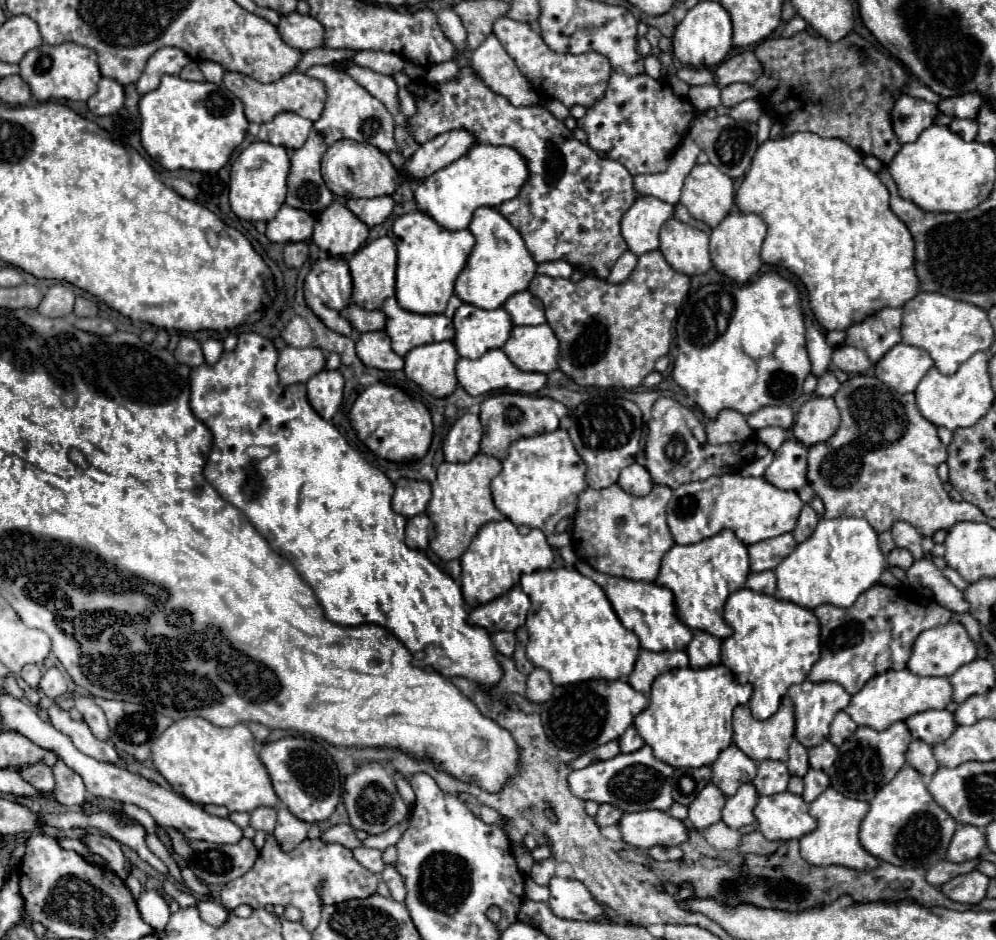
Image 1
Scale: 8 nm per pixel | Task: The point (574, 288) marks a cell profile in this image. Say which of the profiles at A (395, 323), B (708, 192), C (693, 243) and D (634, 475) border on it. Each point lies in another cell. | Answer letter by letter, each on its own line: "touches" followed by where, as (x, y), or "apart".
A: apart
B: apart
C: touches (671, 265)
D: apart

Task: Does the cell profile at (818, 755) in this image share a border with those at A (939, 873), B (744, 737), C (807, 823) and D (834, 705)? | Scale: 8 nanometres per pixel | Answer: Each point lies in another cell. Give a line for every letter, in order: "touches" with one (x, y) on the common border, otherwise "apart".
A: apart
B: apart
C: apart
D: touches (818, 744)

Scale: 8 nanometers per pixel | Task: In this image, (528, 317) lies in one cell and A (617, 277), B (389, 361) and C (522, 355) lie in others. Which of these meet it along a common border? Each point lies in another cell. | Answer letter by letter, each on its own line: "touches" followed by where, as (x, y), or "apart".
A: apart
B: apart
C: touches (530, 324)

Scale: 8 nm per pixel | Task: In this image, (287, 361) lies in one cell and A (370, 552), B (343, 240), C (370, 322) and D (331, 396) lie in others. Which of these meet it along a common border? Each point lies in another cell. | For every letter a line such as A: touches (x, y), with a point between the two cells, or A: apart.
A: touches (277, 373)
B: apart
C: apart
D: touches (316, 373)

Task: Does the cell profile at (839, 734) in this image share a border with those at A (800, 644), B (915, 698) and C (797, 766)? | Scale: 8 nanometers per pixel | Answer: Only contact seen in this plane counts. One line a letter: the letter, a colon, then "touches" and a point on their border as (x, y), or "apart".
A: apart
B: touches (851, 717)
C: apart

